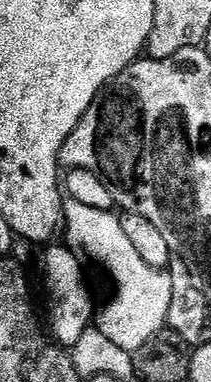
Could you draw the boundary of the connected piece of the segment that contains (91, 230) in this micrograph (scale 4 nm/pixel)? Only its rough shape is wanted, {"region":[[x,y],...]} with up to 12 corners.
{"region":[[67,200],[65,240],[114,280],[104,332],[144,347],[167,328],[174,286],[148,267],[117,212]]}

